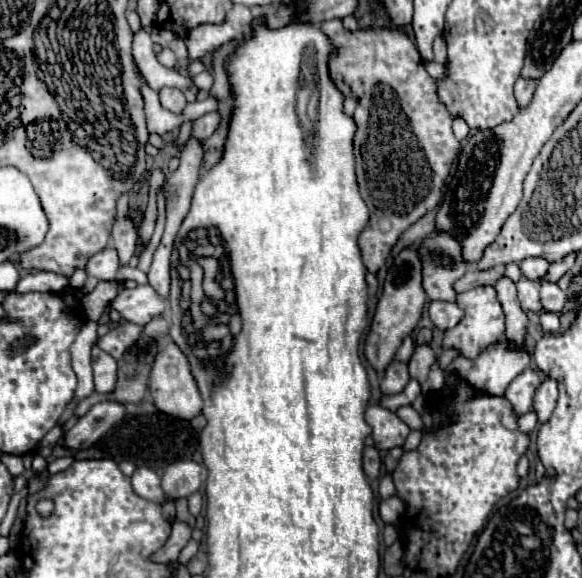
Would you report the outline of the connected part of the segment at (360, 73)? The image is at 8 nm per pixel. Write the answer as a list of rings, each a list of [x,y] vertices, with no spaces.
[[[328,20],[320,24],[322,32],[330,38],[334,52],[328,60],[330,78],[342,94],[346,86],[356,98],[358,106],[354,112],[354,122],[358,126],[354,136],[356,154],[356,176],[364,202],[370,210],[368,226],[358,236],[358,246],[362,252],[362,262],[368,272],[376,274],[396,244],[398,236],[416,220],[420,220],[428,210],[436,208],[442,200],[442,184],[450,172],[454,158],[460,152],[460,142],[452,132],[452,118],[446,108],[436,98],[434,78],[424,70],[422,58],[416,44],[400,30],[358,30],[346,32],[340,20]]]

